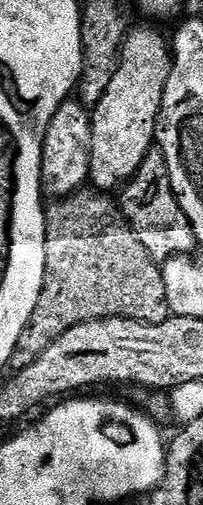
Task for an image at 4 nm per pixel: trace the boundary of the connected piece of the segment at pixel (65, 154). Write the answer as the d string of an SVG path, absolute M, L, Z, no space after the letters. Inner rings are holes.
M69 100L61 104L46 128L42 144L42 168L40 169L40 189L49 199L59 200L85 189L89 181L90 148L92 147L92 115L89 107L79 100Z

